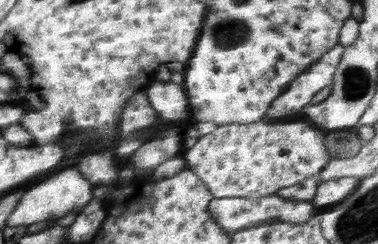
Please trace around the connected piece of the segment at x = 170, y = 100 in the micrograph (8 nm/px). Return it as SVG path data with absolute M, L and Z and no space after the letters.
M153 79L145 93L160 122L179 122L185 126L192 122L186 85Z

